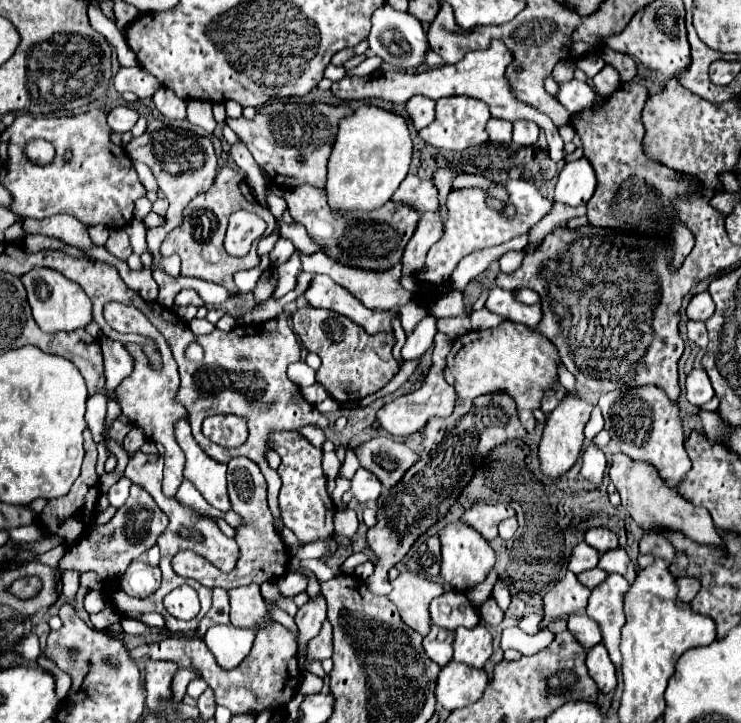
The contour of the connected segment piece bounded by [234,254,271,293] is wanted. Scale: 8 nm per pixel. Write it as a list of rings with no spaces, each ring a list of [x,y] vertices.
[[[268,254],[263,255],[260,260],[260,264],[256,268],[247,271],[238,271],[234,274],[234,282],[241,292],[252,292],[262,273],[271,266]]]

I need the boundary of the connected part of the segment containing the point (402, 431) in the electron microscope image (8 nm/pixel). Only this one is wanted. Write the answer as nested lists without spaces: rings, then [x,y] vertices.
[[[436,333],[436,339],[434,339],[434,353],[432,353],[432,369],[428,371],[428,377],[426,377],[426,385],[414,393],[408,393],[408,395],[402,395],[398,397],[396,401],[384,405],[380,411],[378,411],[378,423],[382,425],[382,429],[386,429],[388,433],[392,435],[398,435],[398,437],[408,437],[412,433],[420,433],[426,423],[434,417],[450,417],[452,415],[452,409],[454,409],[454,403],[456,403],[456,393],[450,385],[446,385],[444,377],[442,377],[442,365],[444,365],[444,359],[446,359],[446,353],[450,351],[450,339],[442,333]]]

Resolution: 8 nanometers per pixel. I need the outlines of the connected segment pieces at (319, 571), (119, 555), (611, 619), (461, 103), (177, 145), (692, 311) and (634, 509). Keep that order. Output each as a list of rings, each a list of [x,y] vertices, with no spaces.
[[[292,557],[292,561],[290,561],[290,569],[292,571],[296,571],[298,567],[308,567],[308,569],[312,569],[314,571],[314,575],[318,577],[318,581],[330,581],[330,579],[334,579],[334,577],[338,577],[340,575],[340,569],[330,569],[326,563],[322,563],[320,559],[308,559],[308,561],[298,561],[298,559],[294,559]]]
[[[134,485],[128,503],[124,503],[124,507],[120,507],[106,525],[94,523],[84,533],[80,543],[66,551],[66,555],[60,559],[58,565],[62,571],[68,569],[74,569],[78,573],[94,571],[104,581],[116,581],[124,575],[126,567],[134,559],[138,559],[144,551],[148,551],[156,543],[158,535],[166,529],[166,525],[168,525],[168,517],[158,509],[154,499],[144,489],[138,489],[138,485]]]
[[[608,575],[602,585],[592,589],[592,595],[586,605],[586,615],[594,619],[600,625],[602,631],[602,643],[610,653],[610,661],[614,663],[616,671],[622,667],[622,655],[620,655],[620,629],[624,625],[624,613],[622,613],[622,597],[628,589],[628,581],[624,577]]]
[[[446,97],[436,103],[436,119],[430,127],[424,127],[420,131],[420,139],[434,147],[452,149],[452,151],[464,151],[474,145],[482,145],[488,141],[486,123],[490,119],[490,111],[486,109],[486,103],[472,99],[472,97]]]
[[[152,121],[142,137],[136,137],[136,139],[132,139],[132,143],[126,145],[126,153],[130,159],[142,161],[150,167],[150,171],[154,173],[154,177],[158,181],[158,187],[164,191],[164,195],[170,203],[170,213],[166,213],[164,225],[146,231],[148,249],[154,257],[158,257],[160,243],[164,241],[166,233],[172,231],[174,225],[180,225],[182,222],[182,209],[198,193],[202,193],[204,189],[210,189],[210,185],[214,181],[214,173],[218,169],[214,147],[208,137],[198,137],[192,131],[174,127],[174,125],[166,125],[162,121]]]
[[[704,291],[704,293],[698,293],[698,295],[692,297],[686,313],[688,313],[688,319],[706,321],[706,319],[710,319],[714,315],[714,309],[716,309],[716,305],[714,305],[710,293]]]
[[[616,451],[612,465],[610,465],[610,479],[616,485],[618,495],[622,497],[622,505],[628,509],[632,519],[644,531],[648,531],[650,525],[662,525],[664,529],[678,529],[678,531],[686,533],[690,539],[704,543],[704,545],[714,547],[714,545],[722,543],[708,509],[696,507],[690,501],[686,501],[684,497],[678,497],[678,493],[664,479],[660,479],[654,465],[650,465],[646,461],[634,461],[628,455],[624,455],[622,451]]]

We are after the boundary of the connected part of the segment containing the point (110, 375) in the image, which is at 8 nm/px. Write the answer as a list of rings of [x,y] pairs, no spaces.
[[[104,337],[100,341],[104,353],[104,371],[106,371],[106,389],[114,391],[134,369],[134,359],[126,353],[126,347],[118,341]]]

